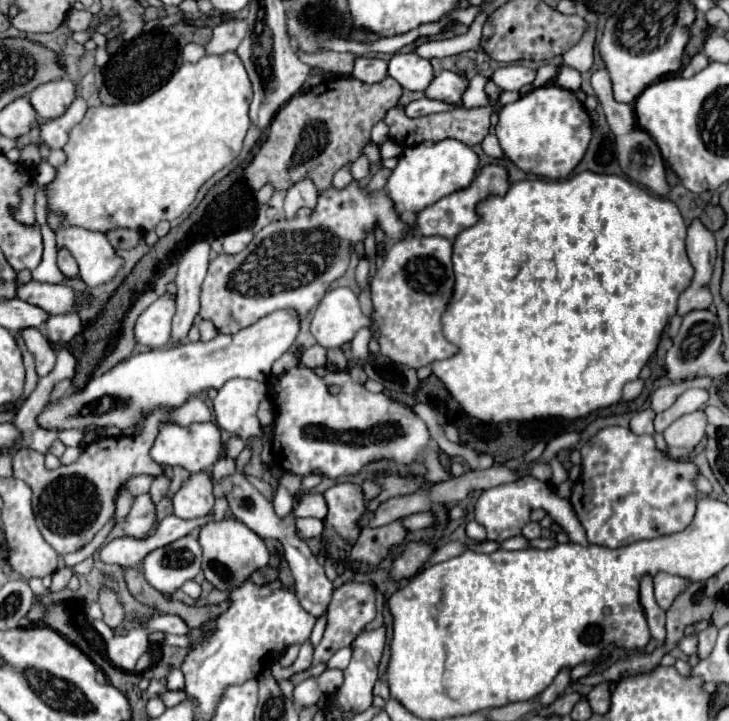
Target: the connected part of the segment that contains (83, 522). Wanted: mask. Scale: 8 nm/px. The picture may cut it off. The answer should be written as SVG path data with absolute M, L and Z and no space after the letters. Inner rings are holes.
M193 396L181 408L173 412L163 412L155 408L141 418L141 432L135 436L121 438L101 438L85 446L79 460L69 466L59 466L57 470L47 470L43 464L43 454L23 448L15 454L13 476L25 480L33 488L33 512L43 538L57 550L59 556L75 552L89 544L93 536L111 520L115 512L113 496L129 476L153 474L161 476L163 470L157 462L149 458L149 448L157 436L157 426L161 422L175 422L179 426L191 426L195 422L209 422L211 410L207 404ZM107 444L107 446L101 446Z

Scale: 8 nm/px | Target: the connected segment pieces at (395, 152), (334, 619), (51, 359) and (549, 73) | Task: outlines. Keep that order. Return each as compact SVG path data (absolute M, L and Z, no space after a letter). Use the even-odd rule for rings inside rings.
M387 140L385 144L381 144L381 156L383 156L383 160L391 158L391 156L399 156L401 152L403 152L403 146L395 144L393 140Z
M347 582L343 586L339 586L333 594L333 600L329 604L327 610L327 628L325 628L325 636L319 642L319 646L315 646L315 654L313 654L313 662L311 666L319 664L319 662L327 662L339 648L349 646L355 636L365 628L365 624L369 624L377 614L375 608L375 592L369 584L355 584L355 582Z
M25 328L25 330L19 330L19 334L25 340L27 350L35 358L37 374L39 376L49 374L53 370L53 366L55 366L55 360L57 360L57 352L55 352L53 344L37 328Z
M544 65L536 70L536 78L533 82L534 88L539 88L546 85L546 83L553 77L558 75L560 68L556 65Z

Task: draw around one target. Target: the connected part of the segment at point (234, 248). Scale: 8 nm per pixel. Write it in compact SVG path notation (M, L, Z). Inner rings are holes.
M239 230L223 238L223 252L225 254L239 254L247 248L247 244L253 240L251 230Z

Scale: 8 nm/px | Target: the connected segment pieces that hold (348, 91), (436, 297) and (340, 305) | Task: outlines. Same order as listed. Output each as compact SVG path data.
M387 76L383 82L377 84L363 84L361 80L355 78L333 78L327 80L327 84L323 82L311 88L309 92L293 96L283 108L279 108L277 116L269 126L267 140L261 144L255 158L243 168L243 178L247 186L253 192L261 190L265 184L271 184L273 190L289 190L293 184L311 178L319 192L327 190L331 186L333 174L345 164L359 158L363 144L371 136L371 128L377 122L381 122L385 112L399 102L399 96L401 96L401 84L395 82L391 76Z
M409 236L395 242L371 280L371 334L377 334L381 354L413 370L451 358L459 348L443 336L441 316L453 298L453 244L441 236Z
M335 288L317 306L311 320L311 334L323 348L341 348L363 326L369 326L369 318L363 316L357 294L349 288Z

